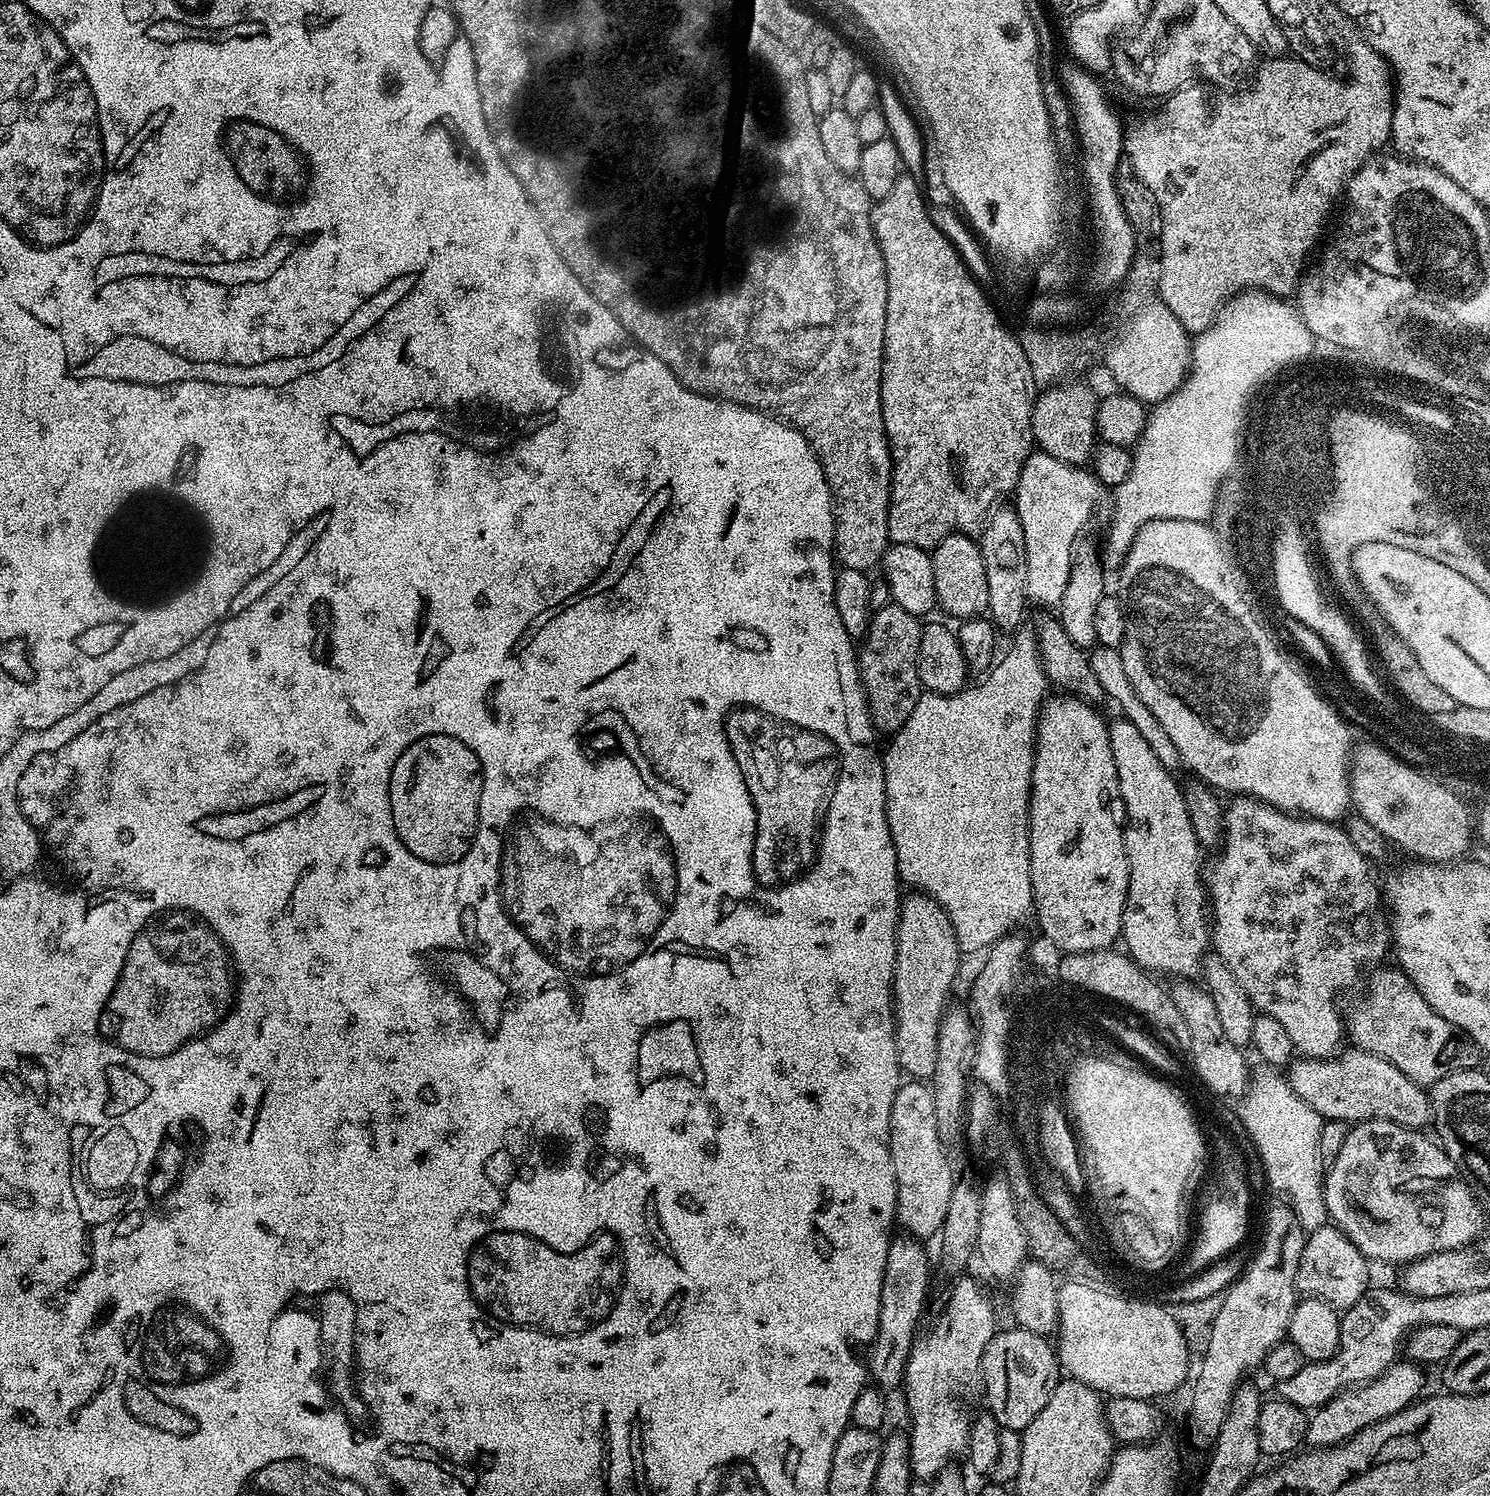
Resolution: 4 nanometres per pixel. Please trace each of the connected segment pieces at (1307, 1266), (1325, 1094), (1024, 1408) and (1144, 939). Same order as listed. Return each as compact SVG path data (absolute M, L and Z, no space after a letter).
M1325 1224L1309 1233L1305 1239L1295 1275L1295 1286L1301 1295L1322 1299L1333 1308L1343 1310L1353 1305L1368 1290L1368 1267L1367 1257L1357 1250L1344 1232L1335 1225Z
M1355 1046L1349 1049L1349 1052L1337 1051L1323 1060L1313 1056L1293 1059L1287 1065L1286 1077L1294 1094L1324 1120L1389 1120L1403 1128L1427 1129L1432 1119L1429 1093L1406 1078L1398 1066L1386 1062L1386 1058L1378 1058Z
M1011 1326L997 1331L982 1354L982 1374L984 1375L983 1399L988 1400L987 1411L992 1414L1000 1428L1009 1428L1021 1433L1050 1402L1050 1394L1055 1390L1062 1376L1062 1369L1055 1347L1047 1344L1043 1335L1030 1330Z
M1116 718L1108 724L1108 737L1110 750L1114 754L1118 800L1124 803L1125 816L1122 827L1124 853L1128 859L1128 897L1120 927L1123 947L1137 966L1149 974L1176 976L1172 978L1195 977L1195 972L1197 975L1201 971L1210 948L1210 912L1206 907L1202 860L1200 864L1202 849L1186 810L1181 785L1176 785L1176 776L1158 762L1157 755L1150 750L1149 743L1133 723Z

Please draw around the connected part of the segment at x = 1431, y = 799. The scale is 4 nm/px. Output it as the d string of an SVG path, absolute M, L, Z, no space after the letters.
M1371 742L1372 744L1364 744L1360 749L1357 747L1350 756L1350 804L1354 809L1354 812L1361 815L1366 821L1370 822L1374 829L1378 830L1378 833L1382 834L1389 845L1394 846L1397 844L1404 852L1410 852L1412 857L1417 861L1427 862L1430 864L1451 864L1461 858L1469 855L1470 849L1474 844L1474 816L1471 812L1468 813L1468 808L1447 788L1444 784L1439 784L1436 780L1431 780L1428 776L1423 776L1419 767L1413 766L1404 759L1401 759L1392 751L1389 751L1387 747L1381 746L1379 743Z

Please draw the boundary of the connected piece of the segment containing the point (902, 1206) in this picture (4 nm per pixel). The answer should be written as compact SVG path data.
M912 1078L901 1083L894 1094L894 1106L890 1106L888 1145L896 1179L896 1220L899 1227L901 1224L907 1235L917 1238L935 1237L944 1225L954 1177L952 1164L948 1161L949 1153L938 1138L934 1096L927 1083Z

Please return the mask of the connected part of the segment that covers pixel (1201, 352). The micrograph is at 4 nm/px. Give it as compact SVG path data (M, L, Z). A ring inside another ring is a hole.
M1241 290L1231 297L1221 307L1220 311L1216 314L1215 321L1209 325L1205 332L1195 333L1194 339L1190 344L1190 371L1185 376L1180 387L1175 392L1171 392L1167 398L1161 400L1159 404L1155 405L1147 413L1146 416L1146 434L1141 436L1138 443L1135 445L1134 451L1131 453L1132 468L1129 470L1127 478L1120 485L1114 488L1114 494L1116 494L1116 505L1112 508L1112 521L1108 524L1108 537L1104 540L1104 548L1102 544L1102 556L1109 565L1119 565L1123 561L1124 555L1128 553L1128 548L1132 545L1134 538L1136 537L1136 531L1142 527L1146 522L1150 520L1165 520L1173 515L1171 510L1175 506L1176 501L1182 499L1184 504L1184 512L1182 512L1183 519L1193 520L1195 516L1199 516L1204 512L1207 512L1209 504L1213 500L1213 489L1216 487L1216 482L1223 475L1223 471L1226 470L1226 462L1228 461L1228 454L1232 451L1234 426L1236 425L1236 410L1238 407L1237 402L1241 396L1248 395L1248 388L1251 387L1256 380L1264 376L1264 373L1269 373L1276 365L1283 364L1284 360L1293 356L1296 352L1294 349L1294 343L1288 338L1290 328L1298 324L1296 319L1295 309L1289 304L1287 299L1274 296L1271 292L1263 290Z

